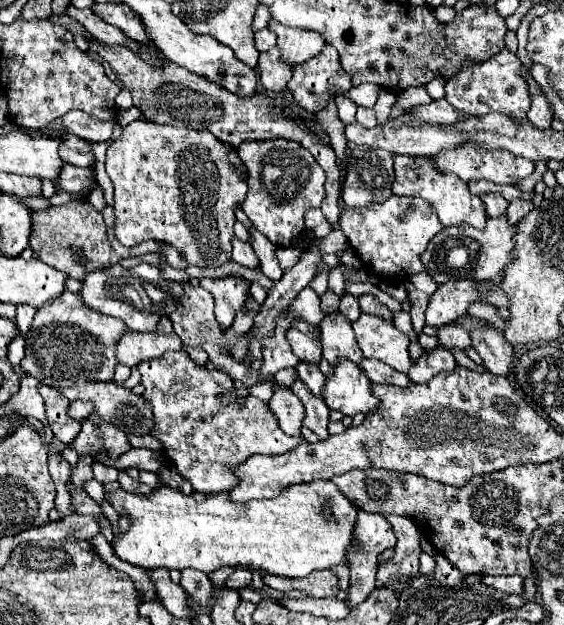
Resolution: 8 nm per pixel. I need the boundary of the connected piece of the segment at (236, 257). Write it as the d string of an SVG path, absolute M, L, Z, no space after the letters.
M236 236L232 242L232 260L246 266L246 268L258 268L258 258L256 258L252 246L248 242L242 242Z

